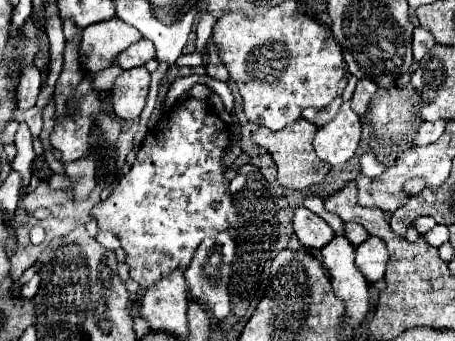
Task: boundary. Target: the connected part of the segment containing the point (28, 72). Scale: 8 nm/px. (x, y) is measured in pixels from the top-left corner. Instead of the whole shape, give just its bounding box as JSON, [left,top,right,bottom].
[18,63,40,109]

